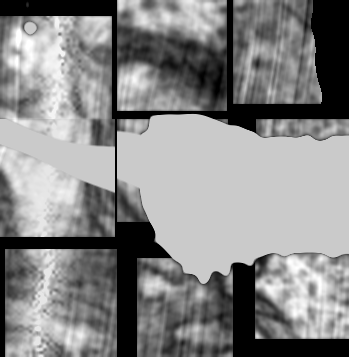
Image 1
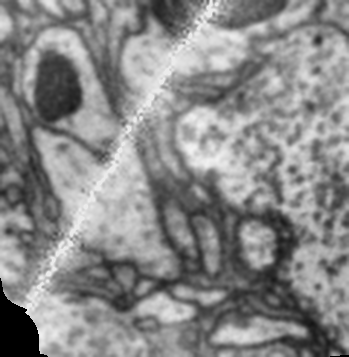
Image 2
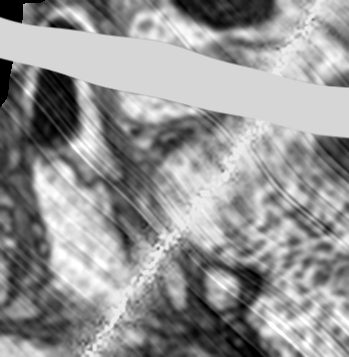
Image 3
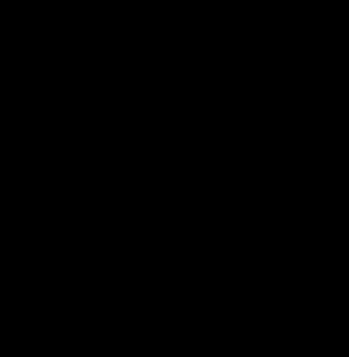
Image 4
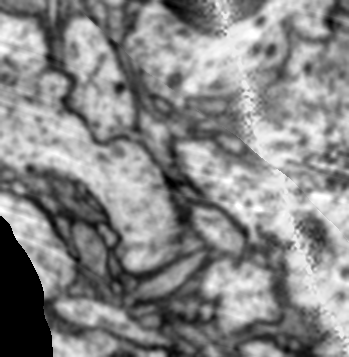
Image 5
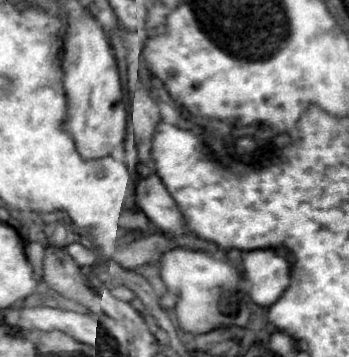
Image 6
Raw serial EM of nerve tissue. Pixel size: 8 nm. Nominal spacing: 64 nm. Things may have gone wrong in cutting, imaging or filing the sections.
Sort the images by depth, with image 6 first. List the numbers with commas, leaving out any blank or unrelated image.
6, 5, 1, 2, 3

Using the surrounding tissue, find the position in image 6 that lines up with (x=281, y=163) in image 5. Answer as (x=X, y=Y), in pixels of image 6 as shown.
(x=278, y=206)

